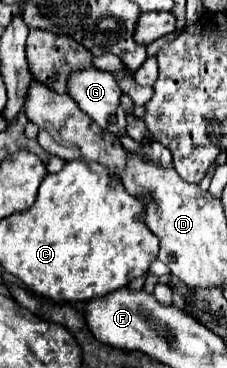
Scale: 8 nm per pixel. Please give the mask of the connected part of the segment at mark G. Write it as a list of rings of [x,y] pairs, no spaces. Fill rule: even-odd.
[[[85,68],[69,76],[67,94],[91,120],[95,120],[103,130],[109,126],[109,116],[115,114],[119,106],[121,90],[109,72],[97,68]]]

